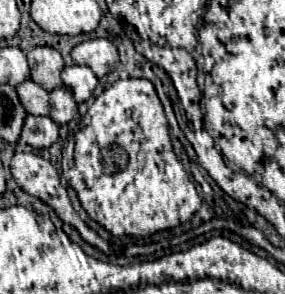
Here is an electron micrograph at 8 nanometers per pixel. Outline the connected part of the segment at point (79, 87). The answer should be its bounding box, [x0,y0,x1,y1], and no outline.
[62,64,98,102]

